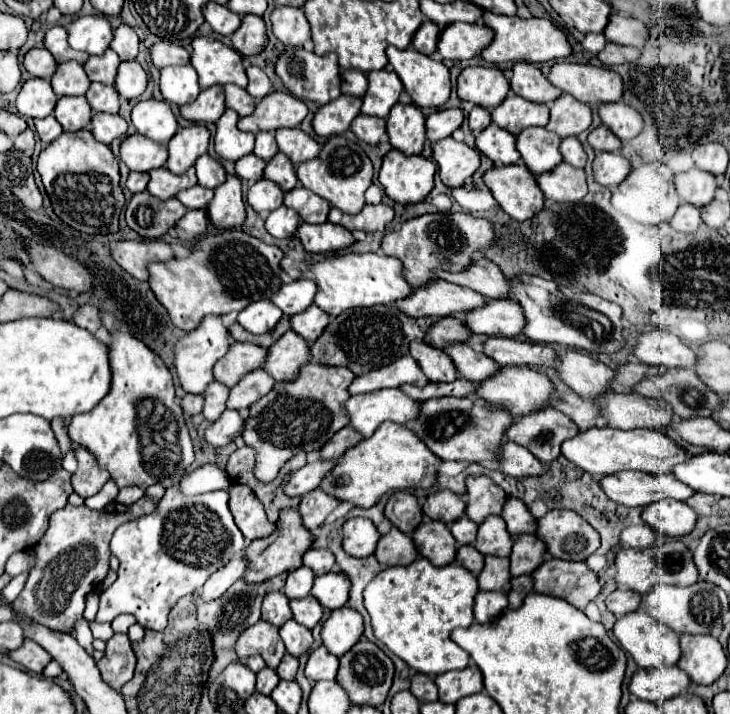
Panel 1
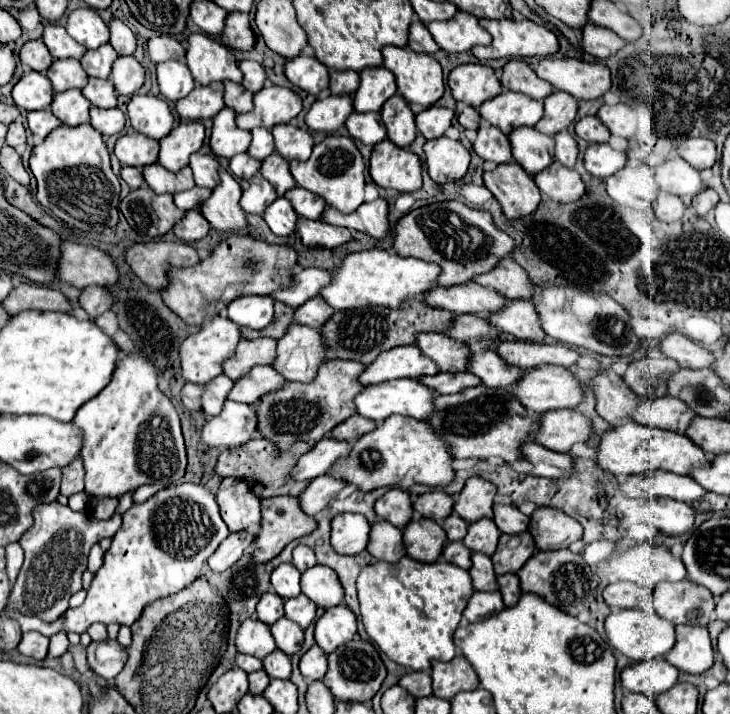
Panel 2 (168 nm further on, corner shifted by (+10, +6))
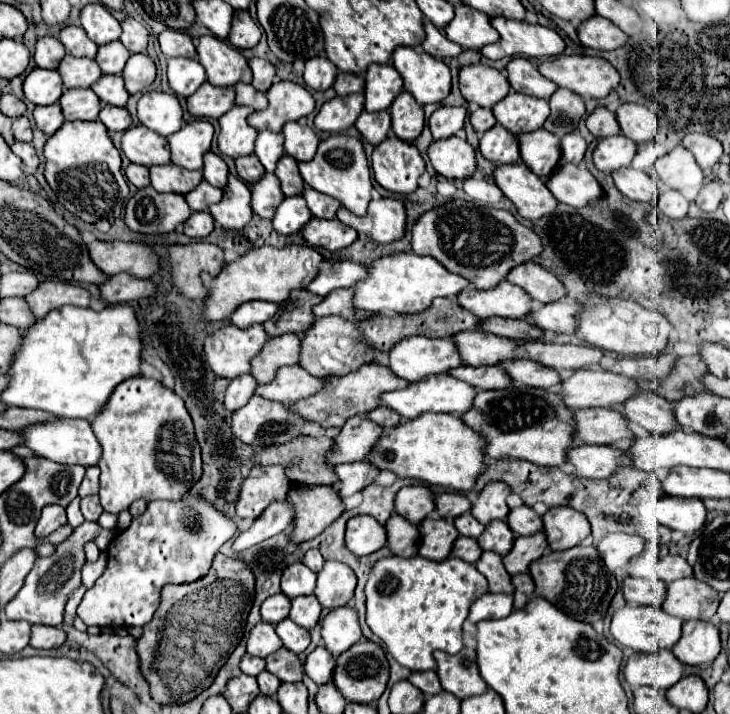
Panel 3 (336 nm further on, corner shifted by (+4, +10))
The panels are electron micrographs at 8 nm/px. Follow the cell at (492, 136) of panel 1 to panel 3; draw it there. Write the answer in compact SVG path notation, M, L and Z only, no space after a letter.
M495 124L479 142L481 154L491 160L493 164L515 164L519 160L519 146L517 138L507 132L501 124Z

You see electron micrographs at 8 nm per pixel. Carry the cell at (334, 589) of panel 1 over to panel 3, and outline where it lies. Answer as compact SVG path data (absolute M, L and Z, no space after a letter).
M329 560L317 574L315 596L323 608L339 608L351 602L355 586L357 586L355 572L347 564Z

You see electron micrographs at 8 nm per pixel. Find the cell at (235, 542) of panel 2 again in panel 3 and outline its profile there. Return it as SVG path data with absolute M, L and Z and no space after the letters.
M275 500L275 504L271 504L271 508L267 508L267 512L263 512L263 516L259 516L245 532L241 532L241 536L235 540L233 548L237 552L241 552L279 532L285 532L291 528L293 518L295 518L295 510L291 508L291 504L287 500Z

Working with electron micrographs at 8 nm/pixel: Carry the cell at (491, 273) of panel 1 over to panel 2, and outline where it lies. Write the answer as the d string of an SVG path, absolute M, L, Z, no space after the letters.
M509 256L505 260L499 260L497 268L493 268L491 272L473 276L473 282L493 288L509 300L529 298L529 292L533 292L533 284L529 282L525 270Z

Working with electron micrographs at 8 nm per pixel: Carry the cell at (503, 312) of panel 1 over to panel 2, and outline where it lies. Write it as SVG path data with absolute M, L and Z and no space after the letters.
M505 300L505 306L499 312L489 314L485 320L517 340L541 342L545 338L545 332L537 324L531 300Z

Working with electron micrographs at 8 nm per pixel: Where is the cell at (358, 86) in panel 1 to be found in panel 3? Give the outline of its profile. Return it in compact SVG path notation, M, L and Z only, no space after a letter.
M339 72L333 88L335 88L337 96L347 96L347 94L363 92L365 80L361 76L355 76L355 74L343 74L343 72Z

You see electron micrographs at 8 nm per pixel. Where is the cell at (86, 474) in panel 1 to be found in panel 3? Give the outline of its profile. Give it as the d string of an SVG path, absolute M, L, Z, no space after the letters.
M97 466L87 468L87 474L85 474L85 478L81 482L81 488L79 488L81 498L93 496L93 494L99 494L99 468Z

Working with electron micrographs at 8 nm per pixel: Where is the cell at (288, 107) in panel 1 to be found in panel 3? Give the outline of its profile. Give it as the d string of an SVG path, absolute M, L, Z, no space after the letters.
M275 82L267 90L269 106L249 116L249 124L255 130L281 132L287 122L309 116L315 110L313 96L295 82Z

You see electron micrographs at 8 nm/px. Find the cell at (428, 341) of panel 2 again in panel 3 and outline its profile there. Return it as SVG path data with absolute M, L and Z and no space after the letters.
M483 330L461 332L459 336L453 336L453 342L457 344L459 354L469 366L495 366L505 360L519 358L519 344L515 340Z

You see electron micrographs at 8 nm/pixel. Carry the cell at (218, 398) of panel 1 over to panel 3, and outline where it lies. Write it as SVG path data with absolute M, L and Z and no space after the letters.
M243 374L243 376L237 376L231 380L231 386L227 388L225 392L225 406L235 412L239 410L241 406L245 406L251 396L255 396L255 388L257 388L257 380L251 376L251 374Z

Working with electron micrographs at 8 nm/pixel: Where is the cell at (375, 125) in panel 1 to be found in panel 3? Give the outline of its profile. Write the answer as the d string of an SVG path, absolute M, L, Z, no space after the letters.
M363 110L361 116L357 118L355 126L357 126L357 130L361 132L361 136L369 144L377 146L377 144L381 144L389 136L391 116L389 116L387 110L383 110L383 112L365 112Z

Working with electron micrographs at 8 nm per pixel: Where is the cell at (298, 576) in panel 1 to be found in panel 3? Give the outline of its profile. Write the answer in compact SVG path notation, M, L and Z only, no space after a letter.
M301 562L291 564L291 566L287 566L283 570L283 576L281 576L281 592L287 598L297 598L297 596L313 594L315 580L317 580L317 574L311 572L305 564L301 564Z

